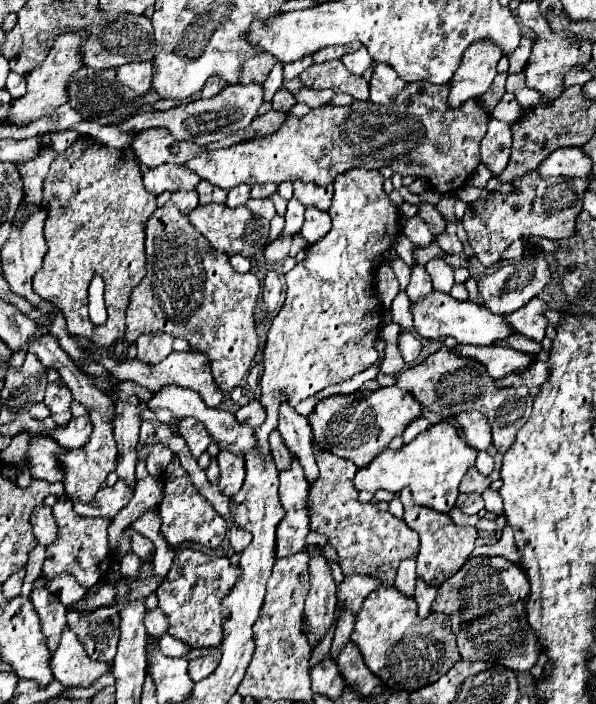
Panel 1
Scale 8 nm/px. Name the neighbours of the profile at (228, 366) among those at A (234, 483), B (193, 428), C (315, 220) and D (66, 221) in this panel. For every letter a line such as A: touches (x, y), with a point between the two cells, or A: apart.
A: apart
B: apart
C: apart
D: touches (143, 277)

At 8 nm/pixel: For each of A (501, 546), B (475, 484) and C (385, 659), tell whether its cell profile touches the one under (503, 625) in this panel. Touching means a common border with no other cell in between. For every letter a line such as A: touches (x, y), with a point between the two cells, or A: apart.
A: touches (497, 556)
B: apart
C: touches (452, 630)

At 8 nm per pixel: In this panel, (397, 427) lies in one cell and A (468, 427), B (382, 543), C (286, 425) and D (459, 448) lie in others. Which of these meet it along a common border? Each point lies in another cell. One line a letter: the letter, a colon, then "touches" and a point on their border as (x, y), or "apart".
A: apart
B: touches (337, 455)
C: touches (311, 432)
D: touches (374, 458)

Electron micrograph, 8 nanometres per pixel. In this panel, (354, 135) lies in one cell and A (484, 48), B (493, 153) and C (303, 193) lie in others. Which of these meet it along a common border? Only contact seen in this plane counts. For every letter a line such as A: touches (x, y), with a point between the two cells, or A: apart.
A: touches (462, 104)
B: touches (482, 140)
C: touches (312, 183)

